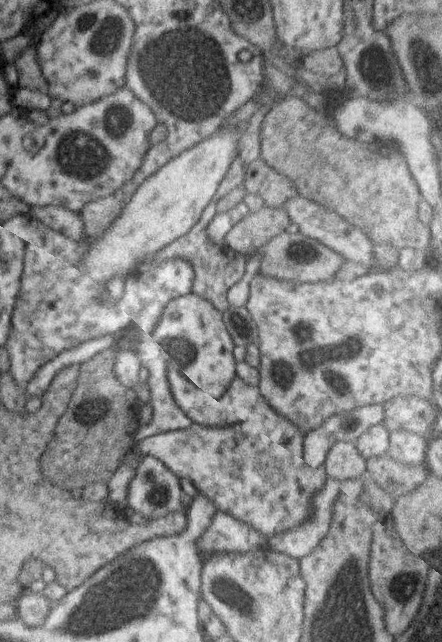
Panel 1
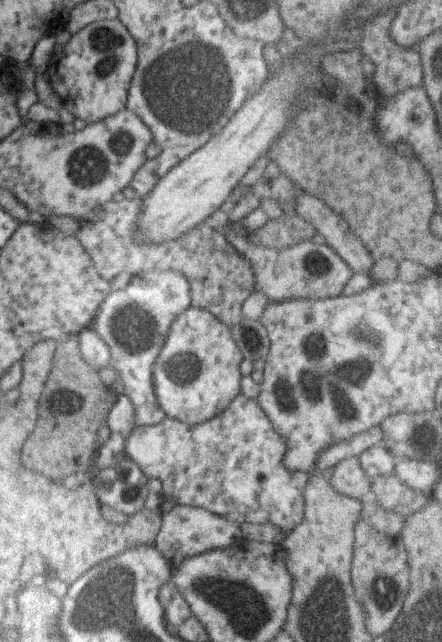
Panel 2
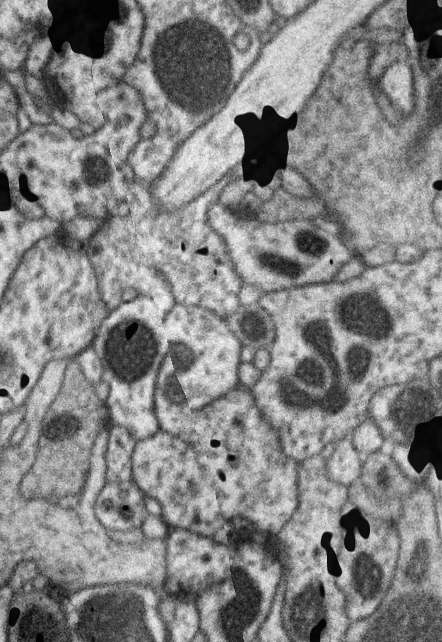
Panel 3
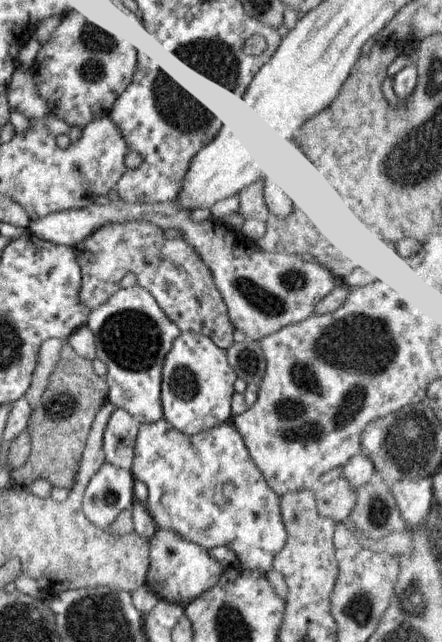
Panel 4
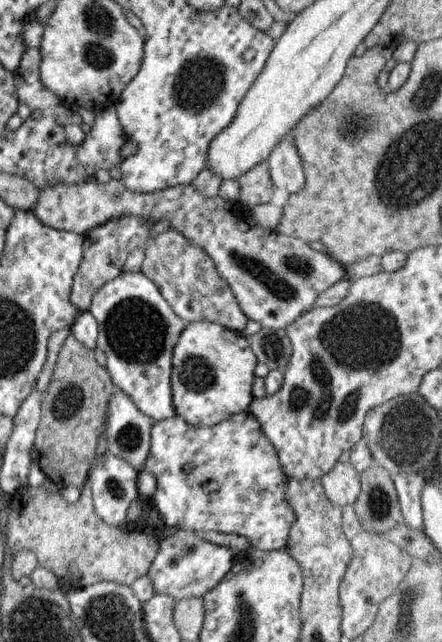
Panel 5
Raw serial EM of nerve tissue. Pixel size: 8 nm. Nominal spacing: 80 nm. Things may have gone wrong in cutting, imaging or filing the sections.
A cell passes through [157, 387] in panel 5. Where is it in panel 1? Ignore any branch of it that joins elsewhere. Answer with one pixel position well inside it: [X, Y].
[149, 287]

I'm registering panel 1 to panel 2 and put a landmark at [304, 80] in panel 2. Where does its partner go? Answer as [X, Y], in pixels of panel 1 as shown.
[294, 83]

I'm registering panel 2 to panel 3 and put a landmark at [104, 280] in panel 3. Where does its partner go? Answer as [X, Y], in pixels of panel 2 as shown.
[96, 261]

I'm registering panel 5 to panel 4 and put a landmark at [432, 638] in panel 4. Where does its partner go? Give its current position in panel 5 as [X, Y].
[437, 624]

